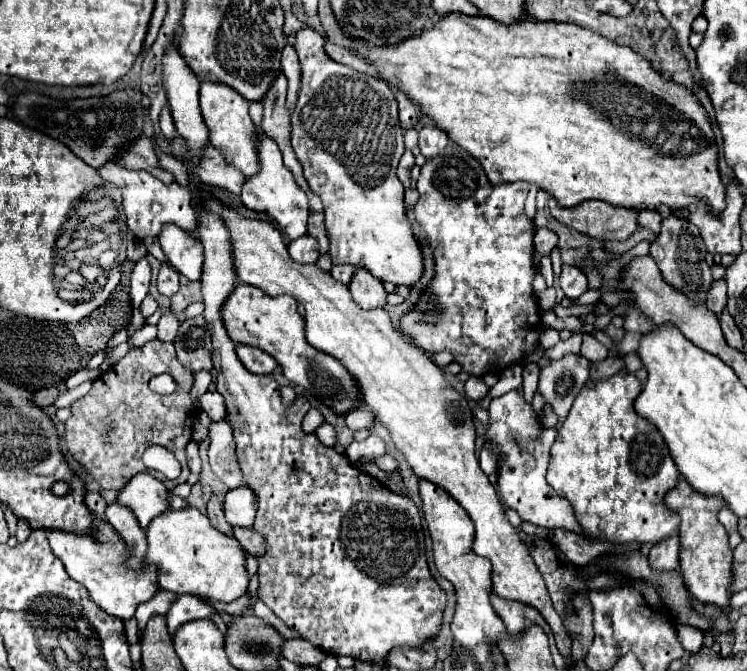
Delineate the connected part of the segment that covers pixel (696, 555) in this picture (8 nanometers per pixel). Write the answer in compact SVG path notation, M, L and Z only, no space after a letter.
M679 481L667 495L665 507L679 515L679 539L681 539L681 571L687 585L687 591L701 603L715 603L721 605L723 613L729 611L729 561L731 551L727 545L725 527L719 523L717 515L719 509L725 507L723 497L701 497L697 491L691 489L687 481Z

